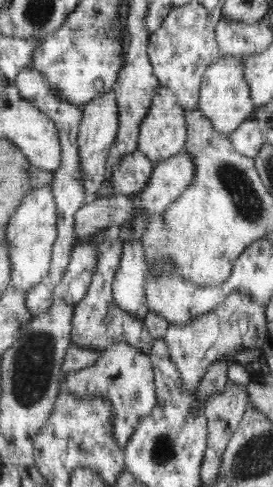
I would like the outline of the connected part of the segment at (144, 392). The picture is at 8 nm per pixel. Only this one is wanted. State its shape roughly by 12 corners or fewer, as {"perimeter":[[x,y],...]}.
{"perimeter":[[120,342],[65,374],[76,398],[113,407],[123,449],[157,404],[150,355]]}

